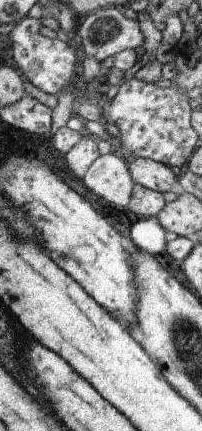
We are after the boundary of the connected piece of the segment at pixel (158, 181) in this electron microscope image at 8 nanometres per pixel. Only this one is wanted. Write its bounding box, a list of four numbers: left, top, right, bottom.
[127,158,181,193]

